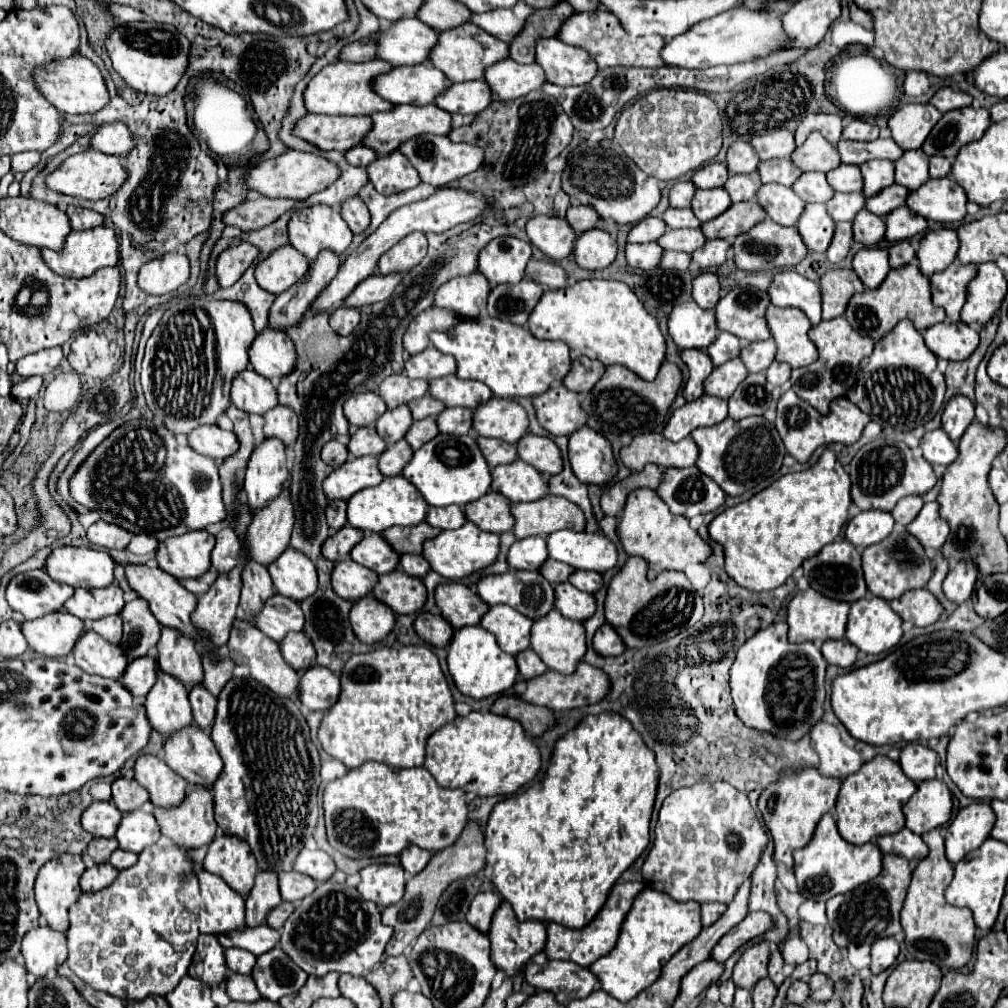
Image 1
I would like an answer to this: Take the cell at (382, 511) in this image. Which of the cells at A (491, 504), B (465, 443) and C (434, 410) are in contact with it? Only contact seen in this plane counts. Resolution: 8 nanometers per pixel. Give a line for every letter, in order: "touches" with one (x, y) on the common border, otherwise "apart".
A: apart
B: touches (416, 489)
C: apart

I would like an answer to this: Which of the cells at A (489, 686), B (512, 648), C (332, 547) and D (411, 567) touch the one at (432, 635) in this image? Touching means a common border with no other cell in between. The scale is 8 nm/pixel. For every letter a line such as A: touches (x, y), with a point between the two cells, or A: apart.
A: touches (450, 640)
B: apart
C: apart
D: apart

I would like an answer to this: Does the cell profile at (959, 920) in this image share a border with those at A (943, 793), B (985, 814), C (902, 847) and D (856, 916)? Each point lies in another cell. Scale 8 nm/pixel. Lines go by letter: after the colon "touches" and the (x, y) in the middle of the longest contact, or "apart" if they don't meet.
A: touches (930, 830)
B: touches (945, 849)
C: touches (928, 851)
D: touches (904, 898)

